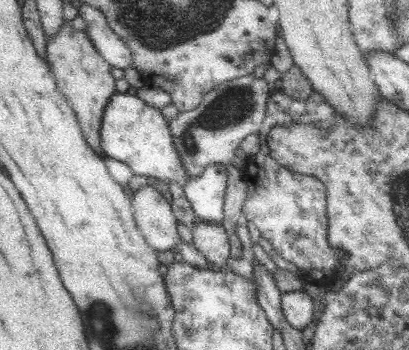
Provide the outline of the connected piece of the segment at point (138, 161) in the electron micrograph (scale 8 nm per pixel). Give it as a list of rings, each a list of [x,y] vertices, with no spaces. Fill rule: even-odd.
[[[115,92],[103,109],[99,129],[99,140],[102,154],[123,163],[133,175],[145,179],[153,177],[159,181],[180,184],[188,180],[179,155],[175,151],[168,121],[163,118],[160,110],[149,107],[137,96]]]

